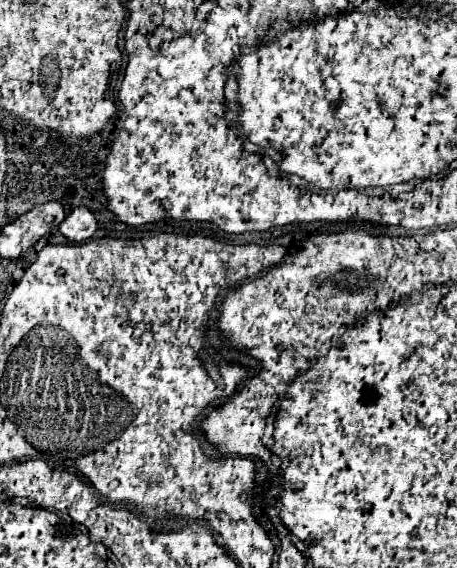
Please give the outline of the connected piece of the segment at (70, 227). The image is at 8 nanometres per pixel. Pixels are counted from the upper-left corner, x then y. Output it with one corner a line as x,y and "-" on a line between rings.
85,207
73,209
71,215
67,215
65,221
59,225
59,233
73,243
91,239
95,231
97,231
97,221
95,221
93,213

